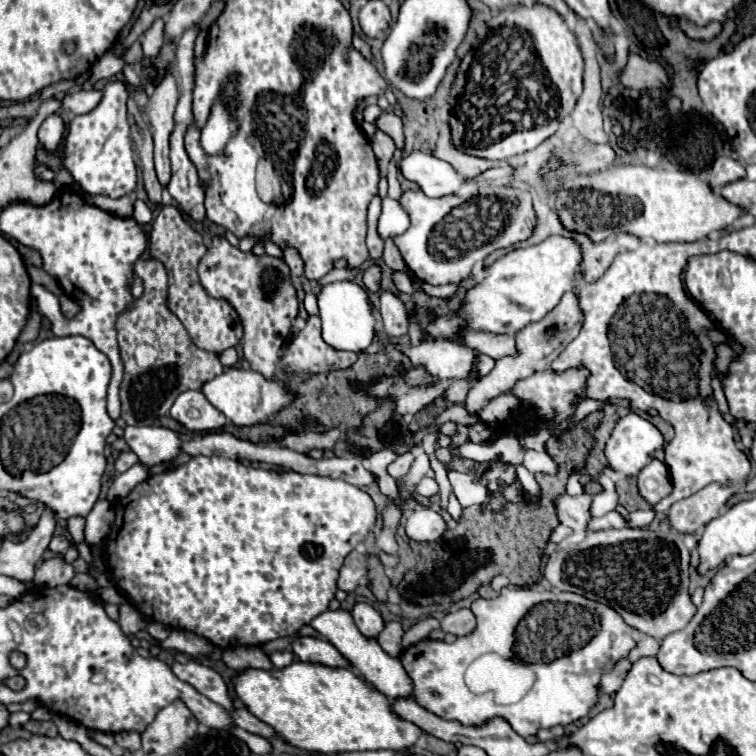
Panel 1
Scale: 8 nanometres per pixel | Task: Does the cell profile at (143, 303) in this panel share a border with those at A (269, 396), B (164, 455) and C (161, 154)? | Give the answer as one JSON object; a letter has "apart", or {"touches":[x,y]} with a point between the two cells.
{"A":{"touches":[213,377]},"B":{"touches":[141,425]},"C":"apart"}

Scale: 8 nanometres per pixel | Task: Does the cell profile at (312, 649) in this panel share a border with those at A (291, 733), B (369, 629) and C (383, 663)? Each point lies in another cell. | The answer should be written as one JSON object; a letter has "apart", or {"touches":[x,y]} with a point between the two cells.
{"A":{"touches":[323,665]},"B":"apart","C":{"touches":[337,650]}}

